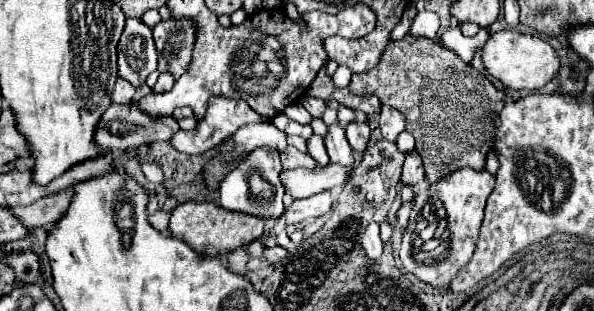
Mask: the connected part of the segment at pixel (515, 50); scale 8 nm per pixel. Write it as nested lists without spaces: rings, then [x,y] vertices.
[[[512,29],[490,35],[488,43],[482,49],[482,61],[488,73],[498,81],[502,81],[508,89],[526,89],[530,93],[544,87],[560,69],[558,53],[548,41]]]

